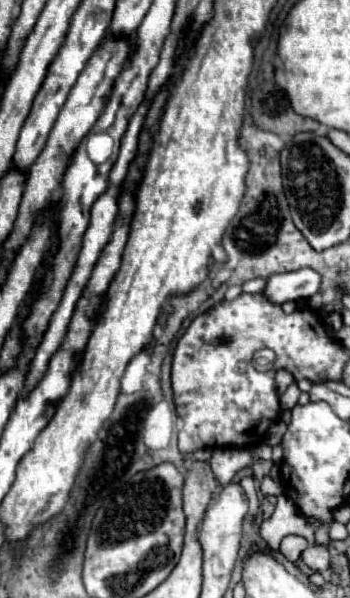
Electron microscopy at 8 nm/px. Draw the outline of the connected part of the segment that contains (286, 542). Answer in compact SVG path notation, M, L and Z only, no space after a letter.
M287 535L283 537L281 541L281 553L291 561L295 563L301 555L301 551L307 547L307 541L303 537L297 537L297 535Z

